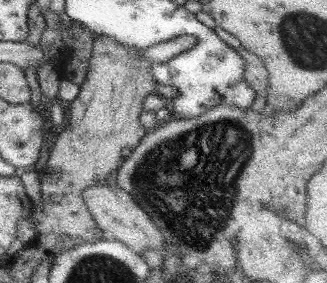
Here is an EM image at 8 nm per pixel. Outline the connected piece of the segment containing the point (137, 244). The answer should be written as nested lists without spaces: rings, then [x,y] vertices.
[[[112,177],[106,182],[97,182],[91,189],[81,193],[84,204],[91,213],[96,227],[103,232],[106,238],[122,242],[129,250],[143,258],[145,250],[164,251],[167,244],[162,239],[162,234],[155,228],[151,219],[143,212],[131,195],[121,191]]]

